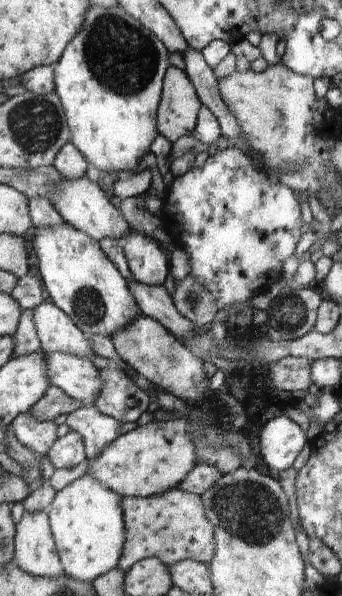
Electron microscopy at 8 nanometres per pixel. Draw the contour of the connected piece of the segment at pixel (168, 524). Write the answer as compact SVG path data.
M180 486L150 497L125 497L121 500L125 516L125 548L118 567L129 571L137 562L147 557L160 558L172 568L184 560L205 563L214 558L216 550L215 528L205 514L200 495L189 494Z

